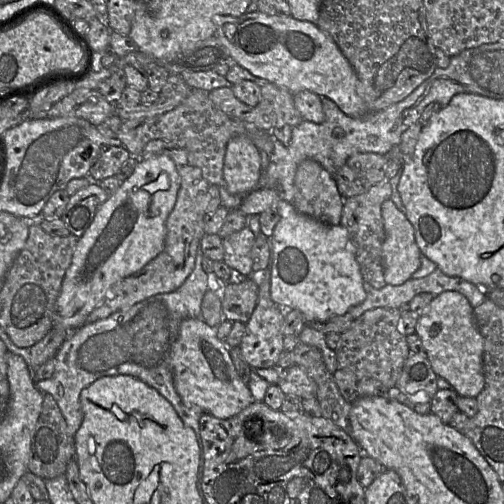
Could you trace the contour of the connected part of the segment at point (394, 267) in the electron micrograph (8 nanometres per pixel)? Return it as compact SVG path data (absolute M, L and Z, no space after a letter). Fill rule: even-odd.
M388 199L381 206L385 241L382 252L384 277L388 285L398 286L412 278L421 266L415 229L406 215Z

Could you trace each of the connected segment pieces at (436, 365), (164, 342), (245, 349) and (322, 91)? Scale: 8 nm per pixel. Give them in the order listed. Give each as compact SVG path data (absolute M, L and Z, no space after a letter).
M446 291L435 296L418 318L415 334L420 337L436 375L448 381L459 396L476 398L482 392L486 386L484 340L476 323L474 308L464 295Z
M199 248L192 273L175 291L152 296L107 318L85 323L72 332L54 357L52 376L34 381L37 389L54 398L72 436L83 421L81 391L102 377L131 375L155 388L172 404L183 423L194 430L201 446L199 420L205 412L190 409L181 400L174 385L171 354L180 323L184 319L200 318L202 301L208 291L222 292L223 284L214 274L208 275L203 270L203 258Z
M269 266L264 270L253 272L249 277L252 277L259 287L258 303L251 318L246 323L246 332L239 347L242 357L252 368L273 368L277 366L284 351L283 324L285 321L285 309L276 304L271 298Z
M258 10L238 17L225 15L217 18L214 35L237 64L266 82L292 94L307 90L328 97L340 110L354 118L372 113L357 94L357 76L353 67L332 38L317 24L291 15L268 15Z

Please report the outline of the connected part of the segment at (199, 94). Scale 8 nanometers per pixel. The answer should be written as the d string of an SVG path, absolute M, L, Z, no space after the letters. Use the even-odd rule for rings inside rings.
M191 89L188 96L173 110L150 118L123 120L115 138L119 139L131 155L142 155L145 145L156 139L175 142L188 153L188 164L201 169L203 177L211 184L225 186L223 164L229 140L235 136L248 137L258 150L270 155L275 137L270 131L258 129L221 111L209 98L209 92Z

